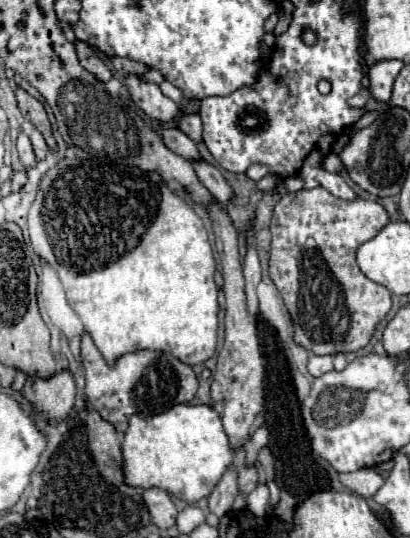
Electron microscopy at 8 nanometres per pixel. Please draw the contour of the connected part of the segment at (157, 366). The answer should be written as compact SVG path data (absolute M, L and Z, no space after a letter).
M87 332L81 336L81 360L85 368L87 400L107 422L115 426L117 432L127 430L129 416L133 414L155 416L161 414L161 406L163 412L167 412L177 404L191 402L199 386L193 368L169 352L137 350L119 356L113 364L107 364Z

